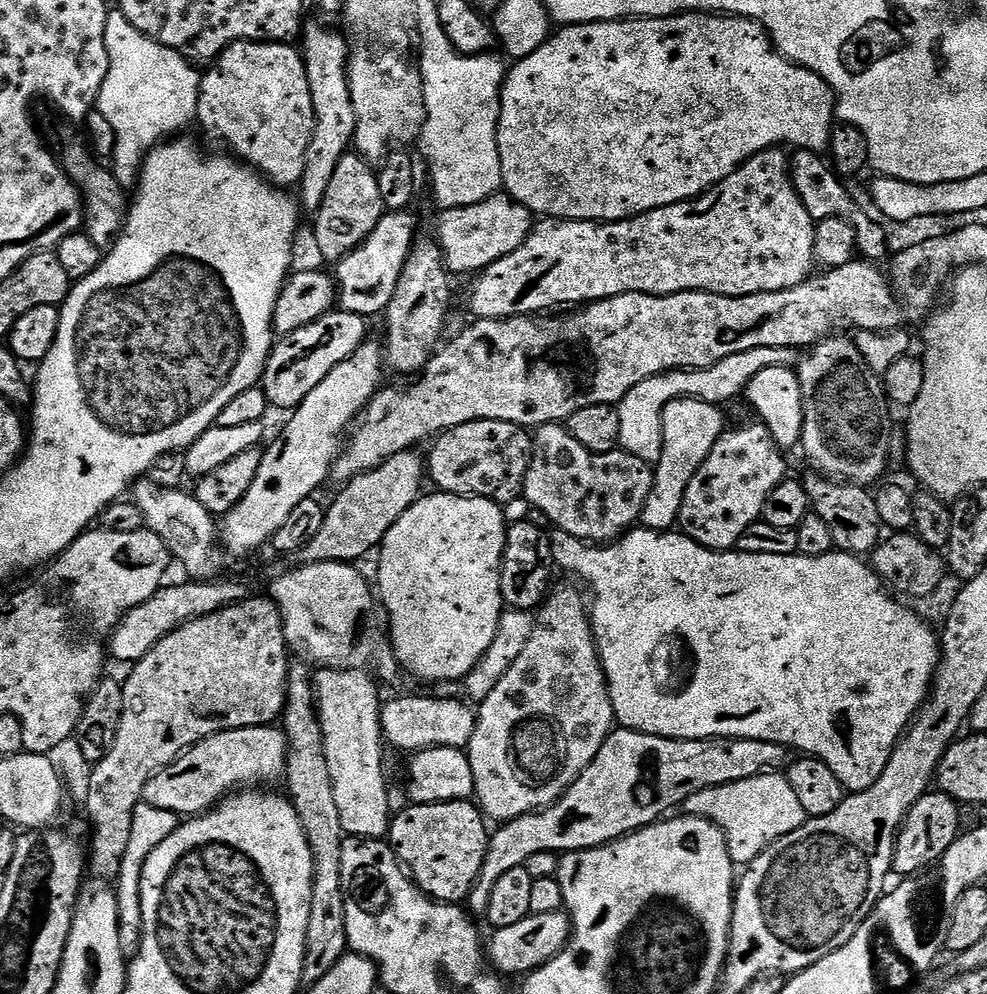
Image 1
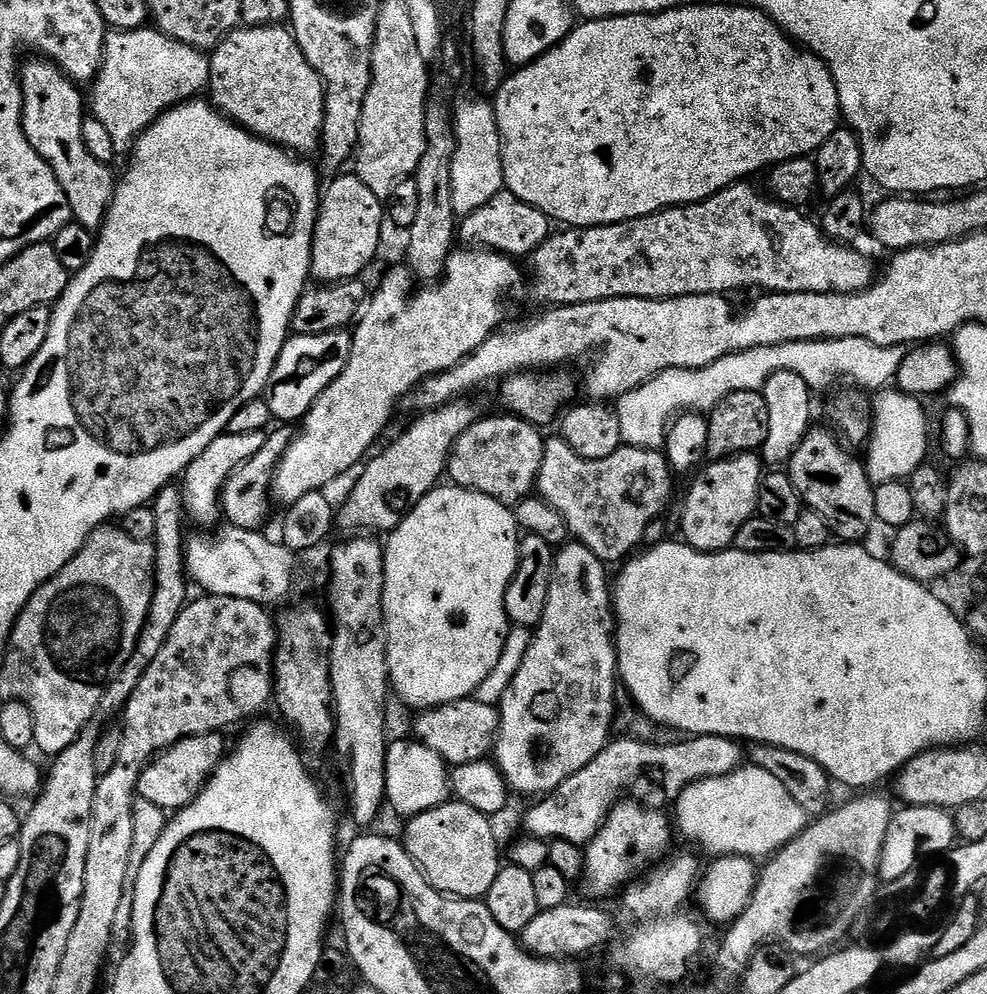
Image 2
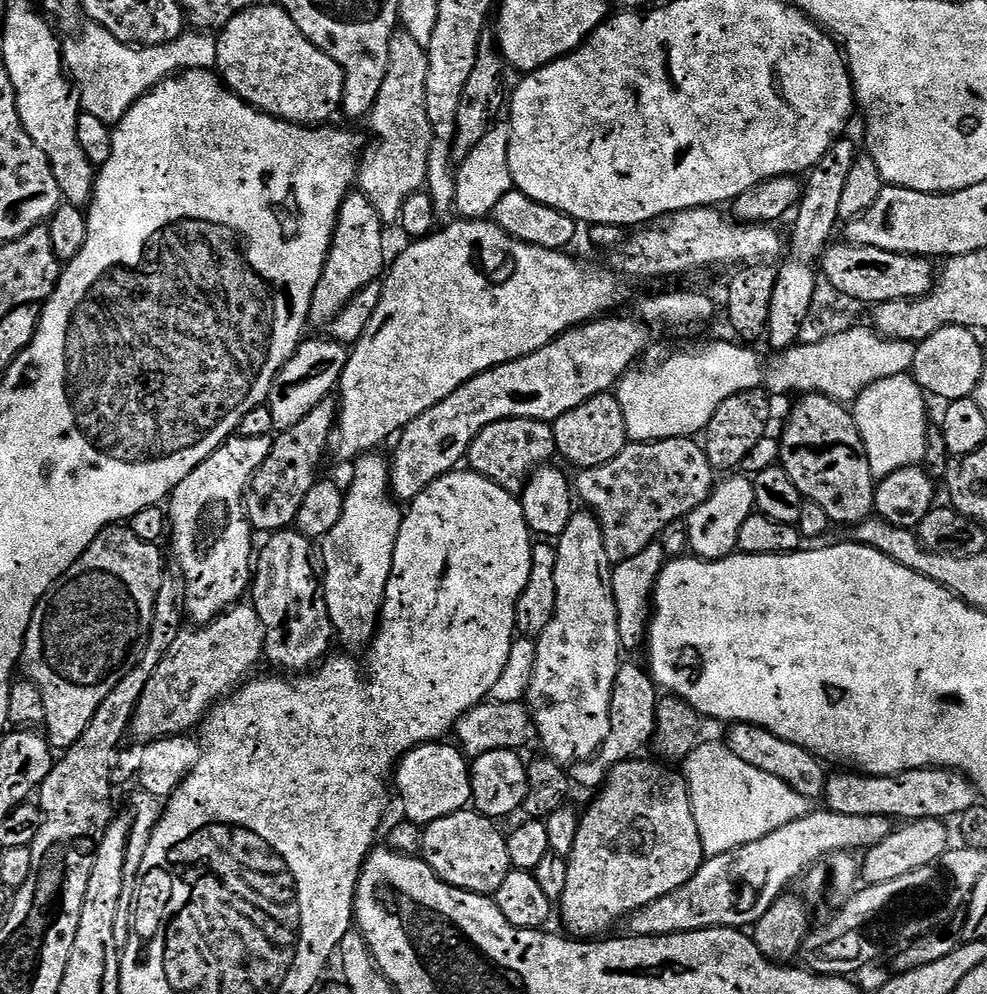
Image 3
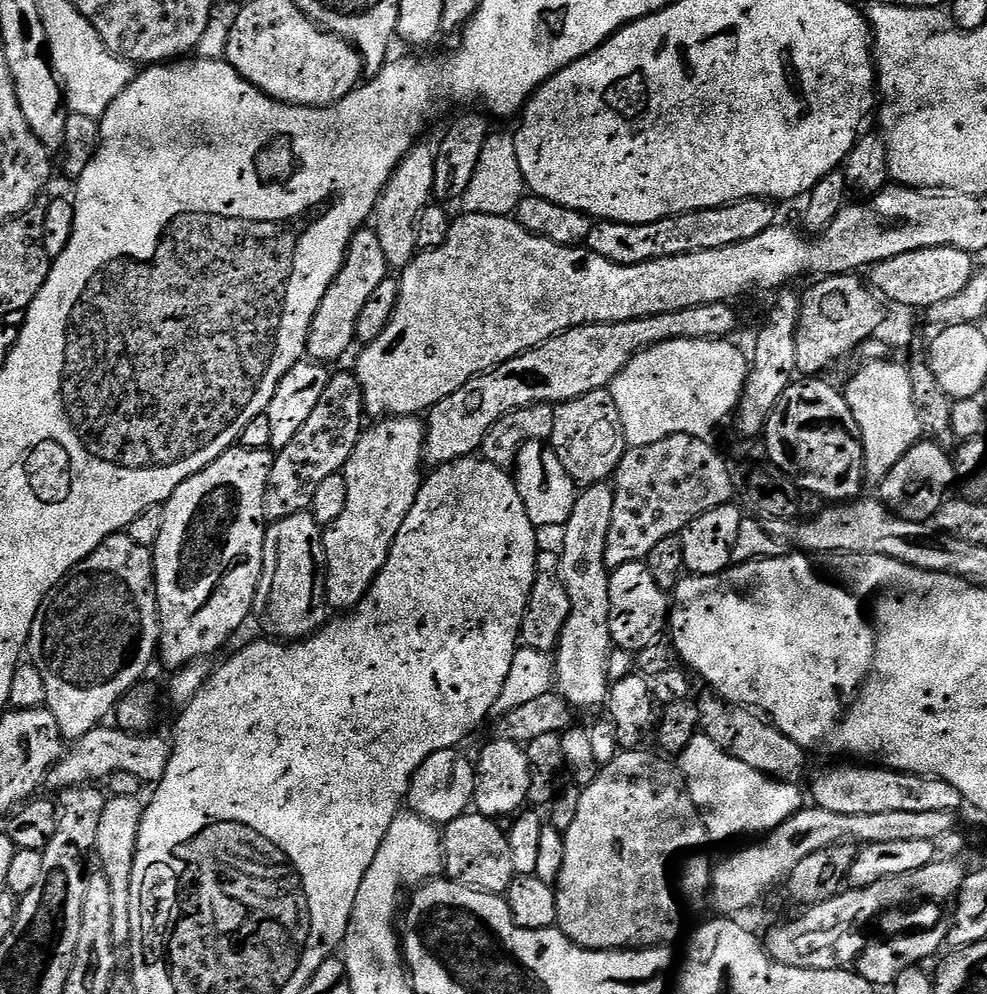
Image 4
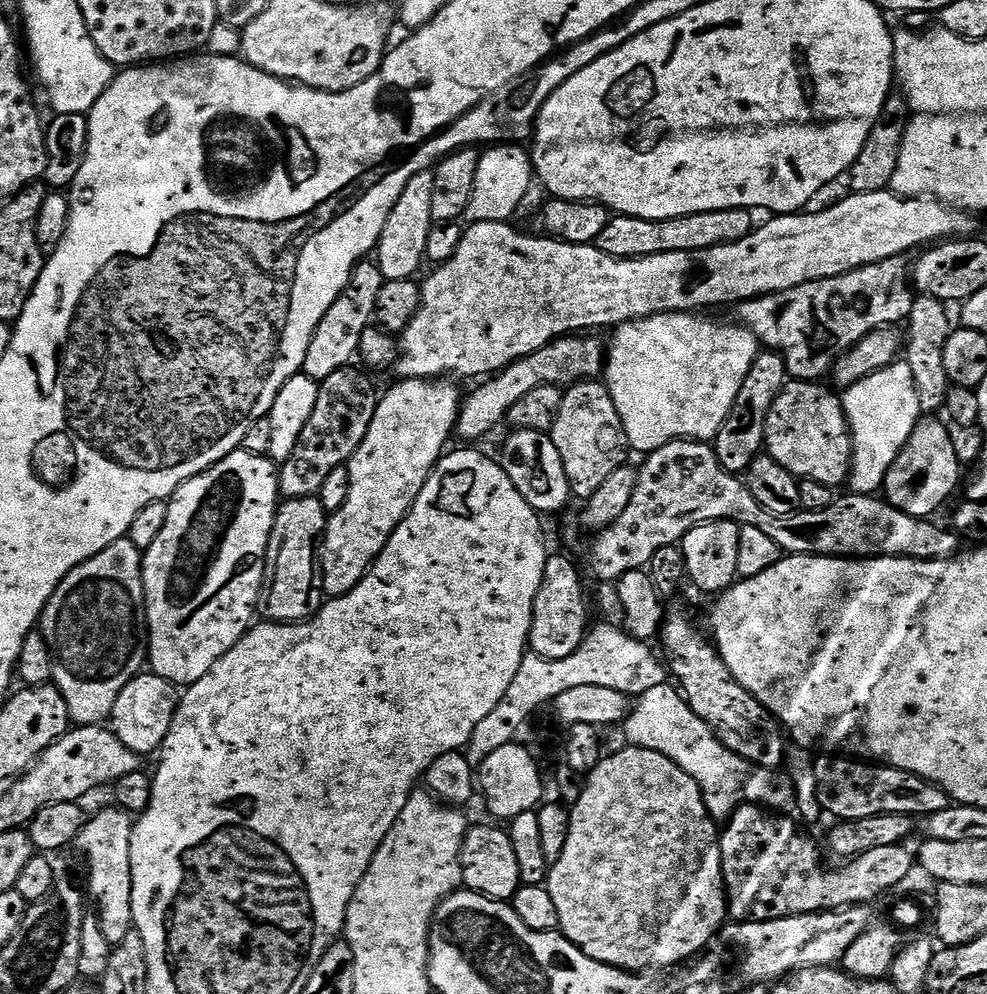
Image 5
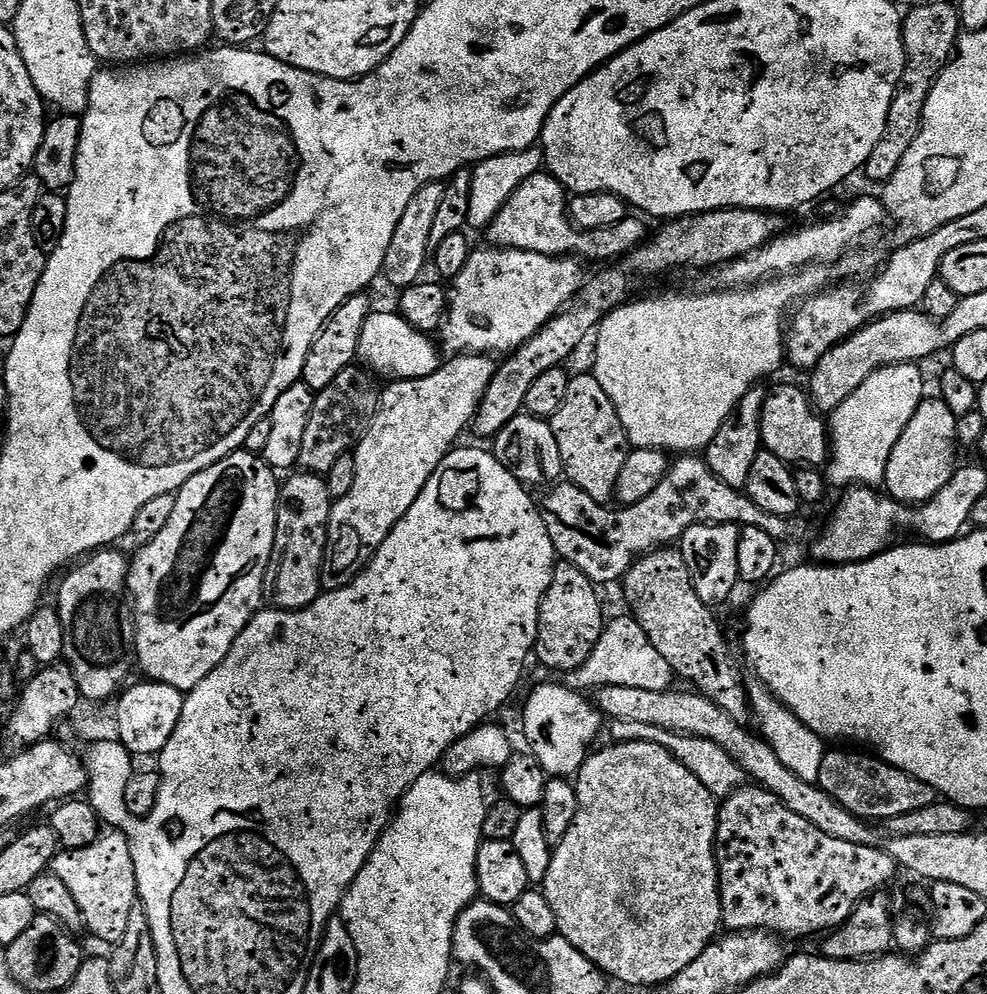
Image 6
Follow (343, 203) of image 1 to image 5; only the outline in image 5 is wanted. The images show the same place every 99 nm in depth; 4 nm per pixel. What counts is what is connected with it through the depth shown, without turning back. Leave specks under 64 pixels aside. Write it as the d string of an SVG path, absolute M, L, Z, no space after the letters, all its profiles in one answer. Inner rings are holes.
M365 258L357 264L346 290L336 299L334 306L326 310L322 322L318 322L314 330L312 341L306 350L303 375L319 382L330 378L334 370L349 367L357 359L359 342L363 332L373 323L378 294L384 283L382 270L371 259Z

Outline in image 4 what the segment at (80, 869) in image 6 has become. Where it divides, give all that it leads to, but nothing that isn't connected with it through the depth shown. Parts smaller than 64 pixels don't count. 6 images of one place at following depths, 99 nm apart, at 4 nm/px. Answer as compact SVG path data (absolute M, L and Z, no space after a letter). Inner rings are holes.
M109 795L98 822L98 838L95 855L100 856L99 867L110 882L110 894L114 905L114 942L117 949L129 947L132 939L130 930L130 882L134 874L134 858L140 843L140 823L144 817L145 805L135 796Z

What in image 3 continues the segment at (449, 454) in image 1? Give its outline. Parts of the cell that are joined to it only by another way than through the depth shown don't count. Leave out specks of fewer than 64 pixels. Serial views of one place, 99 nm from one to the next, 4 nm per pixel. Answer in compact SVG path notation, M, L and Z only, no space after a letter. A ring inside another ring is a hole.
M506 418L502 422L494 422L482 430L474 438L466 457L466 464L471 471L490 478L502 490L523 493L533 472L537 468L547 465L551 456L557 455L554 442L554 430L547 420L534 418Z

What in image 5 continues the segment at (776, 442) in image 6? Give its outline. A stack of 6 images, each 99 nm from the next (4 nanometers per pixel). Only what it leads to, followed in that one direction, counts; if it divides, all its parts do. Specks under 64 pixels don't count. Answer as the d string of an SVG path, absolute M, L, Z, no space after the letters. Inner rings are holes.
M789 379L785 383L766 418L764 448L767 455L790 470L792 476L822 482L835 489L836 484L847 481L848 469L852 466L852 432L844 416L841 397L831 387L824 386L810 380Z

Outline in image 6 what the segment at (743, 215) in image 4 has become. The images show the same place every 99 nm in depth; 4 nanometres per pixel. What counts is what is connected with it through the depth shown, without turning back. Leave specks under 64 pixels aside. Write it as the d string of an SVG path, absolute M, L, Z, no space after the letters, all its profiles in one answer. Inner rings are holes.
M544 170L534 173L522 182L522 186L518 186L518 190L514 190L514 194L510 194L506 204L498 210L486 229L487 243L498 248L526 250L547 256L612 262L626 256L645 239L644 224L635 218L623 220L609 228L599 228L596 232L583 232L569 220L568 202L566 190L553 176Z

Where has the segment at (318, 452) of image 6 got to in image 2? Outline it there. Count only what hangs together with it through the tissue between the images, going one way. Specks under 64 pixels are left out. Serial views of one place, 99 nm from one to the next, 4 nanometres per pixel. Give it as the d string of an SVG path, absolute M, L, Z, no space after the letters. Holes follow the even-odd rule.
M273 427L265 435L262 450L258 450L258 454L254 454L254 458L250 458L241 468L236 469L230 479L225 482L224 491L220 493L220 506L223 519L231 527L251 532L265 527L263 524L267 522L272 508L274 509L274 501L271 497L272 478L275 476L276 467L280 465L280 459L286 454L294 435L293 429L288 428L291 427Z

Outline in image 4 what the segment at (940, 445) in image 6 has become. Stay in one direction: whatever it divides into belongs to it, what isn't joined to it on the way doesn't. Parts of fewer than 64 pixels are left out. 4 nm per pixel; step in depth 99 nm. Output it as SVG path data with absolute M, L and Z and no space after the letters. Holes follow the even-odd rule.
M924 438L913 445L897 465L890 470L888 477L879 484L878 496L895 516L906 518L919 524L931 521L937 510L949 499L952 480L957 479L953 457L931 440Z

